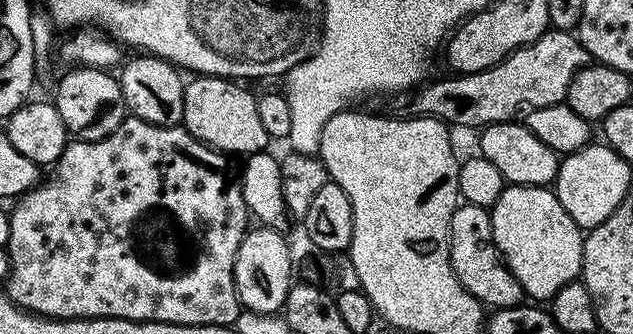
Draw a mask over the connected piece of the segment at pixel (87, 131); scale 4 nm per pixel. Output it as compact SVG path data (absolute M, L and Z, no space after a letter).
M72 67L67 71L56 85L54 104L69 134L77 141L97 141L118 131L126 116L119 80L109 70L95 67Z

